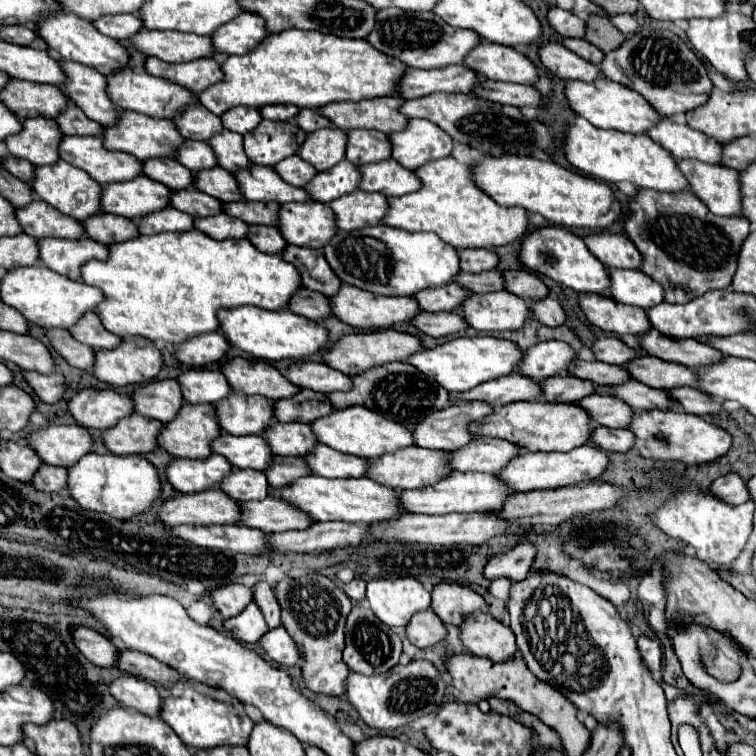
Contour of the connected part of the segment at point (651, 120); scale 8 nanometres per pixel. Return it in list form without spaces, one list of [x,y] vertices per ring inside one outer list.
[[[568,80],[566,82],[566,96],[570,100],[572,110],[586,118],[590,124],[598,128],[616,128],[624,132],[634,132],[634,134],[644,134],[650,128],[654,128],[660,120],[666,116],[658,114],[650,102],[646,102],[636,90],[628,90],[628,86],[612,82],[612,80],[598,80],[598,82],[578,82],[578,80]]]

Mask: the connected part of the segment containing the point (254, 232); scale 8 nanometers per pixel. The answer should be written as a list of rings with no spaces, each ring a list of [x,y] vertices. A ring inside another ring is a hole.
[[[250,226],[248,240],[266,254],[282,254],[282,248],[288,246],[282,232],[274,226]]]

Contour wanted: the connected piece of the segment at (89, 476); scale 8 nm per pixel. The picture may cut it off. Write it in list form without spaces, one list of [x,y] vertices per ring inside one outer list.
[[[86,454],[78,464],[68,468],[70,496],[82,508],[104,512],[118,520],[130,520],[146,512],[162,494],[162,482],[156,466],[144,456]]]

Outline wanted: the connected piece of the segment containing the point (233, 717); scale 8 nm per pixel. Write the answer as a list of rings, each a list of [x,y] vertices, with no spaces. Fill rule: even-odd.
[[[194,680],[176,682],[170,688],[170,696],[170,700],[164,700],[162,720],[180,736],[180,740],[190,750],[208,750],[216,746],[246,746],[254,722],[248,718],[242,704],[234,696]]]

